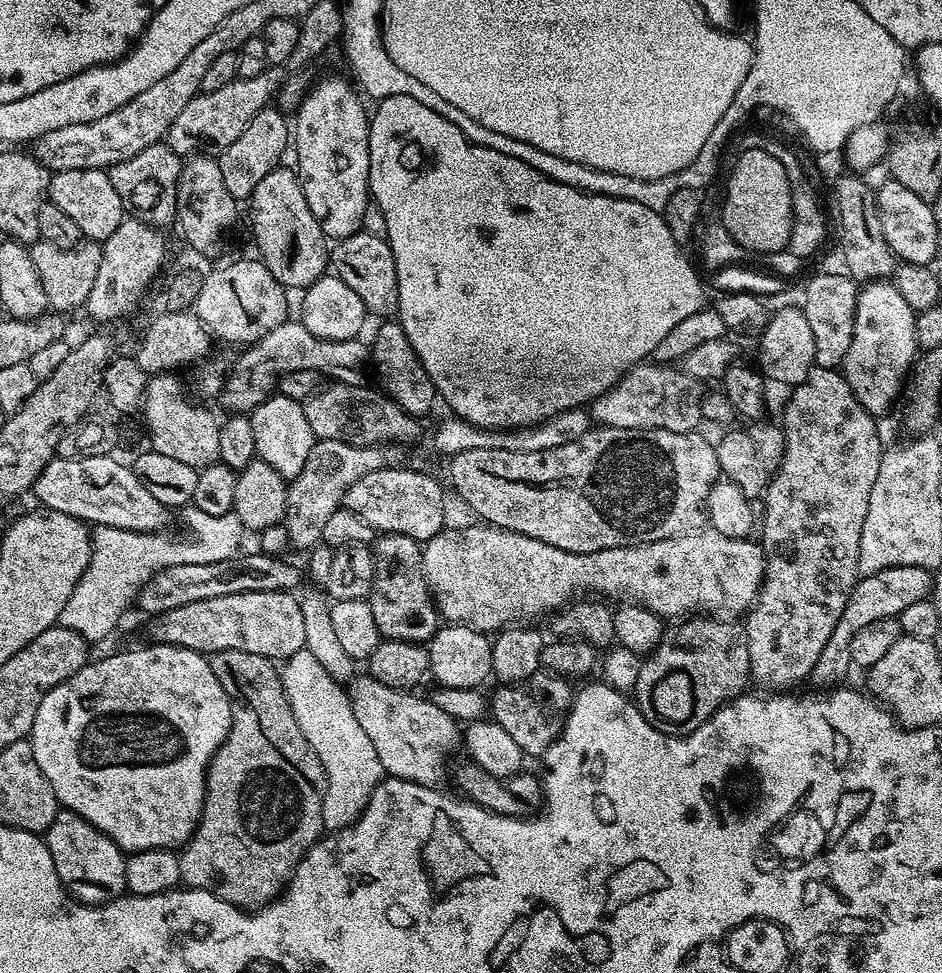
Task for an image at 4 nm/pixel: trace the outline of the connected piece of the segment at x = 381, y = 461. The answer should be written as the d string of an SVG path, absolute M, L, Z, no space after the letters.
M341 440L316 441L315 446L310 450L310 458L306 458L306 466L302 466L302 474L298 474L288 485L288 505L282 523L288 529L288 543L293 549L309 550L321 541L322 530L325 528L327 520L330 519L330 514L334 514L334 510L343 505L346 490L350 490L350 486L354 486L354 482L358 482L358 478L362 478L374 470L389 467L390 460L384 452L387 451L380 446L363 448Z

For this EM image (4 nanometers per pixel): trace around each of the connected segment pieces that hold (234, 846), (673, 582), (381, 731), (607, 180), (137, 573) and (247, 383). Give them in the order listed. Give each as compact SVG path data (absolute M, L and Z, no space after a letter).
M222 650L211 653L212 669L214 674L218 674L218 682L222 682L222 690L230 698L232 707L232 725L228 731L228 737L222 742L222 746L214 754L214 758L208 764L208 780L204 792L204 809L200 815L200 822L196 825L187 844L179 849L180 858L180 878L187 887L206 890L210 894L217 896L219 900L230 902L236 908L245 910L259 910L266 904L271 904L285 888L288 881L292 879L292 874L300 864L300 860L313 846L317 840L321 839L325 831L322 822L322 802L324 801L324 791L328 788L328 775L310 742L298 730L298 722L290 710L290 702L286 698L284 683L280 680L281 669L273 661L266 659L262 654L250 654L246 650Z
M472 522L476 524L472 524L469 528L452 528L452 526L445 527L443 532L439 532L437 536L433 538L433 540L427 541L423 545L422 551L424 557L422 558L422 566L424 567L424 577L426 578L426 582L428 583L428 590L432 594L432 599L436 606L436 611L439 613L441 617L447 623L450 624L465 624L467 628L474 629L475 632L482 632L485 634L495 634L500 631L501 628L507 628L509 626L519 625L521 622L532 622L535 616L544 616L547 612L555 613L557 610L563 609L565 606L571 605L573 601L577 598L583 597L580 596L583 592L601 592L604 596L624 596L625 601L641 604L646 610L650 610L655 616L659 616L661 618L669 618L668 616L680 616L676 618L684 618L689 614L716 614L716 612L721 608L721 613L724 614L732 614L728 612L741 612L741 614L747 613L749 609L751 609L752 605L756 603L756 595L760 593L760 586L764 583L764 549L761 547L759 543L755 544L755 539L747 538L744 539L742 537L727 537L725 534L718 533L713 530L701 530L699 532L688 532L685 536L675 536L674 538L666 538L665 540L659 540L658 542L650 542L649 544L639 544L638 546L626 546L625 548L607 548L606 550L598 550L597 552L567 552L566 550L558 550L558 546L550 546L546 542L538 542L538 538L530 538L526 534L518 534L517 532L511 532L510 530L506 530L505 528L493 528L490 524L485 524L483 522Z
M360 674L347 685L348 696L352 700L354 718L358 718L358 726L366 730L366 738L370 738L370 743L374 746L374 751L378 754L378 762L382 762L385 773L388 776L396 776L400 780L418 782L420 785L437 787L443 785L444 775L449 775L448 759L455 754L456 748L462 744L462 728L457 721L450 718L431 698L424 700L412 690L401 688L391 688L382 682L378 682L373 676Z
M468 120L466 138L472 144L486 146L490 150L498 150L501 154L510 154L510 158L522 158L522 162L526 162L526 166L534 166L534 170L546 174L546 178L550 178L554 182L562 182L562 186L574 186L574 190L582 190L590 194L606 194L610 198L626 198L630 202L642 202L642 206L663 210L671 195L678 194L678 190L682 190L680 172L670 174L666 178L654 178L653 180L626 178L622 174L610 174L610 170L594 170L590 166L582 166L580 162L566 162L566 158L554 158L554 154L546 154L531 147L524 147L524 144L515 143L513 139L505 139L504 136L494 134L493 131L485 131L476 123L472 124L471 120Z
M189 507L183 513L184 524L192 537L189 540L179 540L176 536L168 536L164 532L131 532L130 530L118 530L117 528L102 528L99 526L91 529L92 553L88 559L86 570L82 578L74 586L66 606L62 606L62 614L58 624L77 631L86 641L104 640L120 624L124 611L133 607L136 595L162 570L170 566L190 566L190 562L222 562L241 551L240 543L246 537L246 529L242 521L234 514L226 516L211 516L202 514L202 510Z
M285 322L270 334L266 334L256 343L247 345L237 360L231 361L222 391L222 401L232 414L248 414L252 409L273 395L278 388L278 378L290 374L294 370L310 370L321 377L341 384L364 384L364 368L370 364L370 348L363 339L323 340L310 330L306 330L303 322Z

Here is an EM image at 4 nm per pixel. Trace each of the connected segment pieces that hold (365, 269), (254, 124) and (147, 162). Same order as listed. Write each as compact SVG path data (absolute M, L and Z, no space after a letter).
M361 230L344 240L335 241L330 248L330 268L339 280L346 282L346 286L354 290L354 294L358 294L358 298L362 298L365 313L372 315L373 312L374 315L380 316L379 318L392 318L399 313L398 270L394 270L394 254L387 239L374 238L374 234Z
M277 107L263 108L254 118L250 118L250 126L230 142L218 156L222 170L222 182L226 182L226 190L237 202L247 201L254 194L258 182L270 174L270 170L281 167L284 151L290 148L290 124L284 121L285 113Z
M167 143L146 146L134 158L126 158L126 162L118 162L107 169L110 182L114 182L114 190L118 190L118 198L122 198L125 209L135 219L146 222L152 228L165 230L176 224L176 195L180 181L181 157L173 154Z

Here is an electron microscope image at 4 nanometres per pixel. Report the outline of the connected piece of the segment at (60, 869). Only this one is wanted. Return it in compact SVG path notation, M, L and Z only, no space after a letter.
M61 810L48 827L46 843L54 870L61 884L74 900L82 904L109 904L126 892L126 853L106 834L77 812Z

